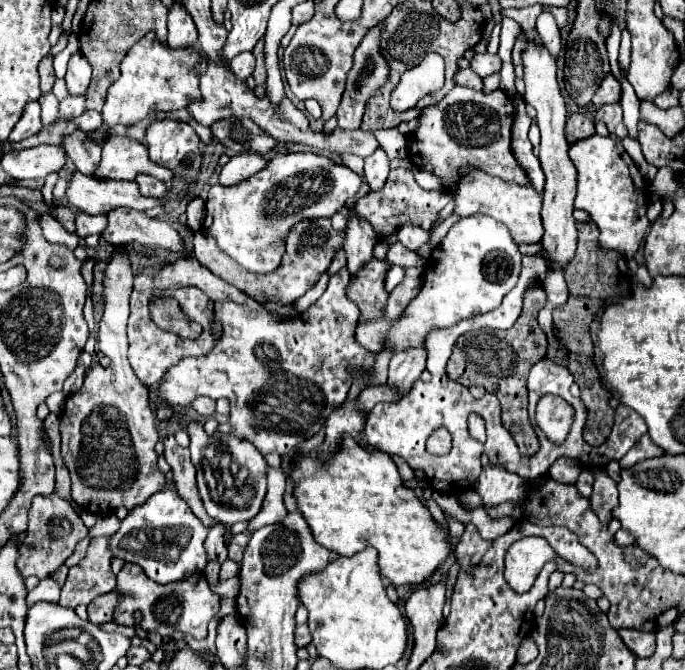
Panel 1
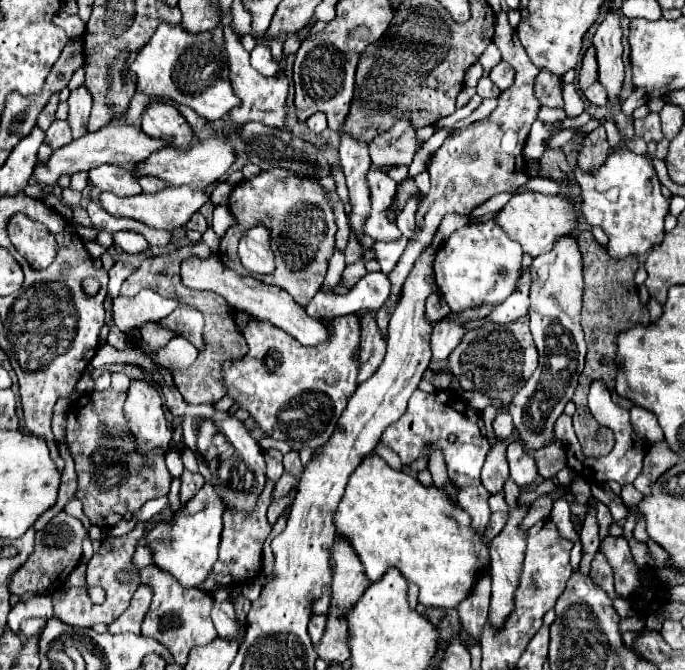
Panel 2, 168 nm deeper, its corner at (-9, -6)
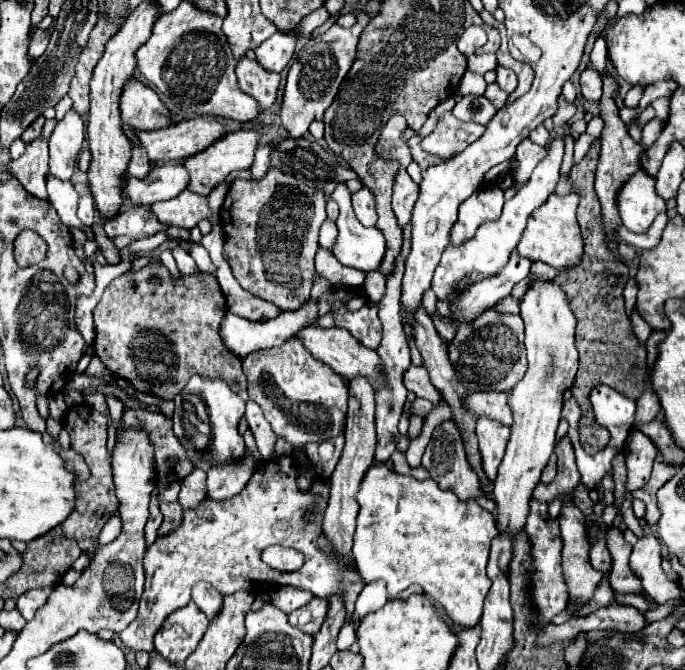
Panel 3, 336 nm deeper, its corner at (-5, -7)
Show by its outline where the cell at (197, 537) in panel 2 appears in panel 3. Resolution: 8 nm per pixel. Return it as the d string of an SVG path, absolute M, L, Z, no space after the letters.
M248 453L246 463L242 467L226 467L226 465L216 465L208 471L206 477L206 497L212 501L224 501L234 497L244 489L244 483L250 479L254 473L256 463L254 457Z

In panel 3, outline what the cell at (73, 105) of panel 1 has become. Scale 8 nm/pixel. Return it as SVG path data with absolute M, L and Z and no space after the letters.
M44 137L34 139L24 155L16 161L8 163L8 169L16 175L16 179L24 185L26 191L32 195L46 199L46 175L48 175L48 141Z

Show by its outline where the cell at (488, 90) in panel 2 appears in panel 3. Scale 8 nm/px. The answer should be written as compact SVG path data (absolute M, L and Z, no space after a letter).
M492 83L492 85L486 87L484 97L486 97L488 101L492 101L492 105L494 105L496 109L502 109L504 103L506 103L506 99L508 99L508 93L504 93L496 83Z

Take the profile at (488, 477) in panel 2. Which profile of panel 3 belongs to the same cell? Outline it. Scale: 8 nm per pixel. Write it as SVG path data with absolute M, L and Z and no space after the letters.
M480 419L476 425L476 435L480 443L480 455L482 455L482 469L490 483L494 483L498 465L502 461L502 455L506 451L506 443L510 437L510 427L504 427L500 423L494 423L492 419Z

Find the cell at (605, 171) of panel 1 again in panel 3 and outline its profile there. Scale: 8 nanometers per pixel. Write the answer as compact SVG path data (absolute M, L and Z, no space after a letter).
M640 169L620 187L616 207L628 231L646 233L654 217L666 211L666 201L654 191L654 179Z

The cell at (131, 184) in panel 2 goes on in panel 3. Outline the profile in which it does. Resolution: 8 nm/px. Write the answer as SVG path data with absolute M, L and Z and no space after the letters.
M178 163L154 167L146 179L124 177L122 191L136 205L150 205L156 201L166 201L186 189L186 171Z

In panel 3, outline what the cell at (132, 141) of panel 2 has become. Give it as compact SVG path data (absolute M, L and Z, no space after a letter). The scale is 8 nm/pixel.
M194 117L180 121L176 125L170 125L166 129L158 131L138 131L136 137L140 141L140 147L148 153L150 161L178 161L188 155L194 155L202 149L206 149L214 139L220 139L224 135L224 127L216 119L206 119L206 117Z

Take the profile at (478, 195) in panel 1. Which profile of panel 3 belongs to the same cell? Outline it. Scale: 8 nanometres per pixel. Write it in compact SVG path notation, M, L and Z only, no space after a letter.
M552 193L536 211L530 215L528 227L524 229L524 235L516 247L518 255L530 259L530 261L542 261L550 267L574 267L578 265L578 259L582 255L584 241L580 237L580 225L576 221L576 207L578 199L576 193L570 193L566 197L560 197Z

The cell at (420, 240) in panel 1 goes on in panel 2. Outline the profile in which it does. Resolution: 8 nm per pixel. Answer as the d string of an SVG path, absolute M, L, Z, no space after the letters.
M410 198L410 202L406 202L406 206L400 210L400 214L396 218L396 226L398 226L398 230L402 230L402 236L406 236L406 238L410 238L414 234L416 204L420 204L420 198Z

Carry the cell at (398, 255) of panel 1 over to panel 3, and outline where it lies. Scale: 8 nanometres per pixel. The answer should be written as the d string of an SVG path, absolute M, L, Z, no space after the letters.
M338 183L338 187L334 189L334 193L330 195L338 207L340 207L340 217L336 221L336 227L338 227L338 239L336 239L336 245L332 249L332 255L342 263L342 265L348 265L348 267L354 267L354 269L360 269L360 271L372 271L372 269L380 269L382 261L384 261L384 255L386 255L386 237L380 229L368 229L368 227L362 227L356 217L354 217L354 211L352 211L352 205L350 205L350 191L346 187L346 183Z

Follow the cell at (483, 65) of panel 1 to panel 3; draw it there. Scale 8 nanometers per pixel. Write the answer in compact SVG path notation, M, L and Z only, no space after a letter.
M496 67L496 83L498 83L498 87L500 87L502 91L512 93L518 81L516 81L514 71L510 71L510 69L506 69L506 67Z

